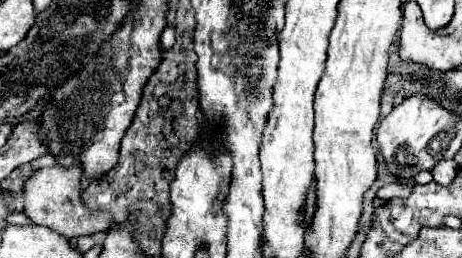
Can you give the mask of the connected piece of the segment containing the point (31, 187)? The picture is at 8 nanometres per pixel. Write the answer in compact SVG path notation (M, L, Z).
M50 167L32 173L24 183L24 215L34 225L44 225L64 237L96 235L110 227L110 215L106 211L90 211L80 201L82 195L82 169L76 167Z

